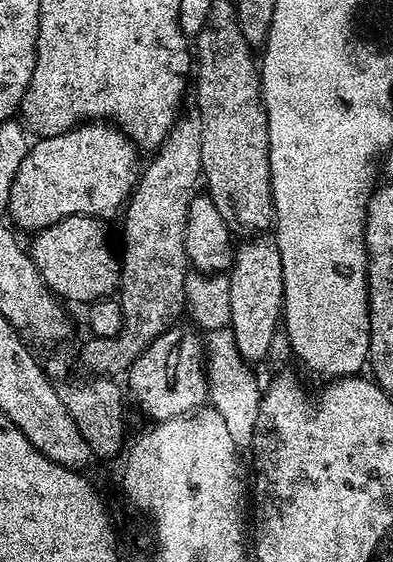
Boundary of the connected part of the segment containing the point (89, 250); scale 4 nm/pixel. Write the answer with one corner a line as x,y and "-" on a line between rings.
86,214
62,218
57,224
38,231
29,242
29,253
39,274
51,293
60,299
90,304
99,298
110,298
118,291
120,282
120,259
117,250
107,239
102,221

